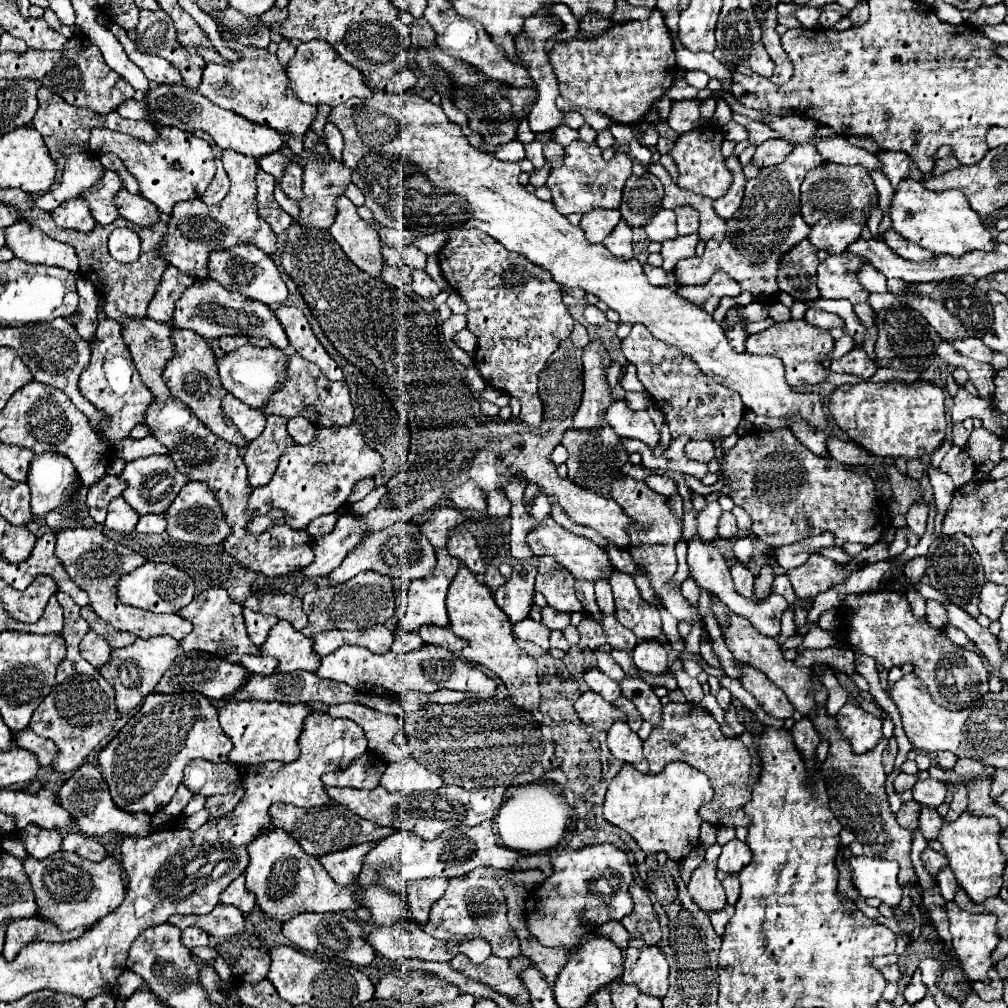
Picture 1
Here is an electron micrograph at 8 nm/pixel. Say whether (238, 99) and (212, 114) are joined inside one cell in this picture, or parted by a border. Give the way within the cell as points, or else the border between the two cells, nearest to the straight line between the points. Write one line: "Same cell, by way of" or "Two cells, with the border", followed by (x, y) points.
Two cells, with the border (197, 89), (201, 96), (208, 98), (217, 106), (232, 110), (235, 114), (255, 124), (262, 124), (267, 126), (267, 128), (272, 128), (282, 133)

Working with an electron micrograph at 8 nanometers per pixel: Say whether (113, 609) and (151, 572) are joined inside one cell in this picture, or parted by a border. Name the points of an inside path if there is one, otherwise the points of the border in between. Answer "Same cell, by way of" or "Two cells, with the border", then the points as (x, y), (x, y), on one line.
Two cells, with the border (148, 561), (118, 581), (116, 593), (119, 600), (123, 604), (134, 606), (141, 610), (148, 610), (152, 613), (179, 613)

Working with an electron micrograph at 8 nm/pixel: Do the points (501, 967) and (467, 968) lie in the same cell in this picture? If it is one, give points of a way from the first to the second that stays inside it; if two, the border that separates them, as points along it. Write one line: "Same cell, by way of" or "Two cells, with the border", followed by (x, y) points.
Same cell, by way of (484, 969)

